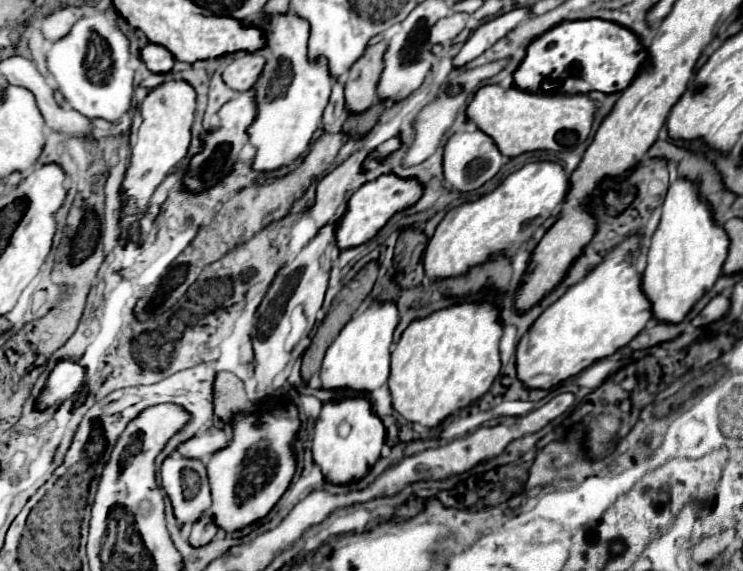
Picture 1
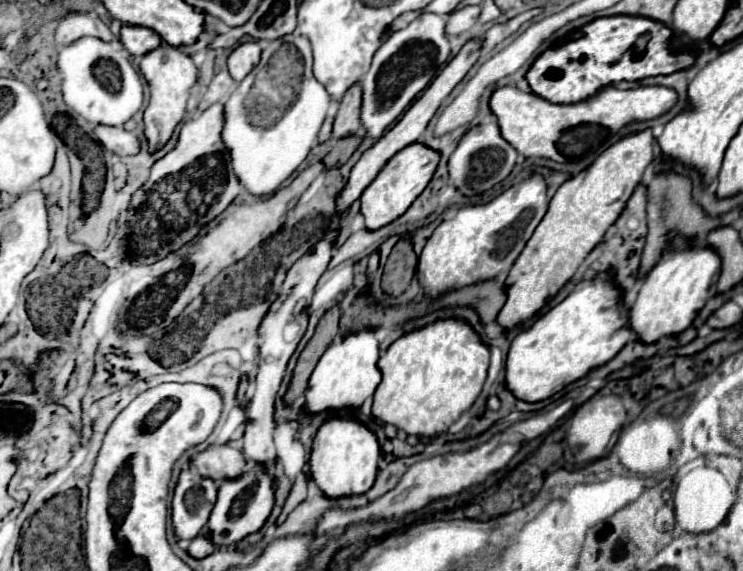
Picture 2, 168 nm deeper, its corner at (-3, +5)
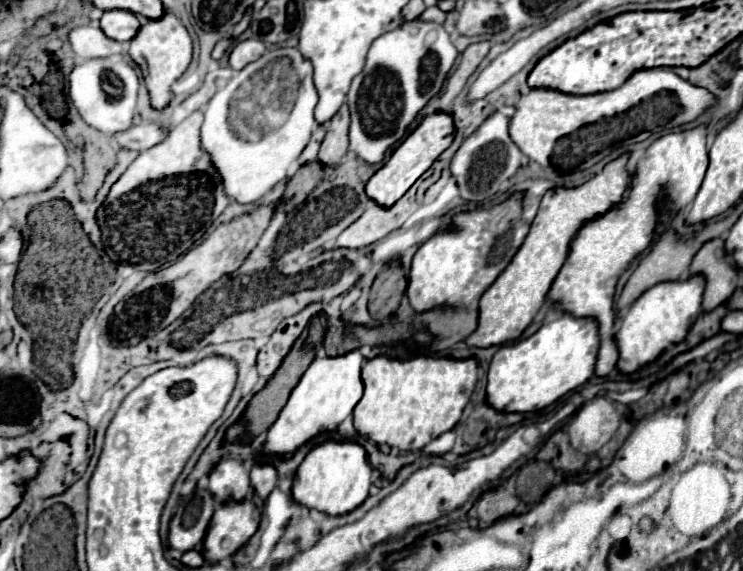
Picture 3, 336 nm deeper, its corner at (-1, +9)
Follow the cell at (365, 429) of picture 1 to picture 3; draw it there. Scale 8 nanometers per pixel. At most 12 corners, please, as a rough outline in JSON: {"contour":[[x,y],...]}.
{"contour":[[314,446],[294,476],[296,504],[330,516],[366,500],[362,446]]}

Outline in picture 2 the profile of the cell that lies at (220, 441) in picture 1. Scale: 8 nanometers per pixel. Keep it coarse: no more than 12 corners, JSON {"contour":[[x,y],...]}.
{"contour":[[232,442],[198,452],[192,466],[214,480],[238,478],[242,452]]}

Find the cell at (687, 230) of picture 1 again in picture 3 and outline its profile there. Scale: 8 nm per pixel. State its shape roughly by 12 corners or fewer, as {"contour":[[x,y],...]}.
{"contour":[[704,278],[646,290],[616,330],[632,374],[686,338]]}

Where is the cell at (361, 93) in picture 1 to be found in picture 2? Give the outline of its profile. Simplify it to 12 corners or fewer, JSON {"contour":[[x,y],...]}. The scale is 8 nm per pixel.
{"contour":[[352,84],[340,100],[334,138],[360,128],[362,88]]}

